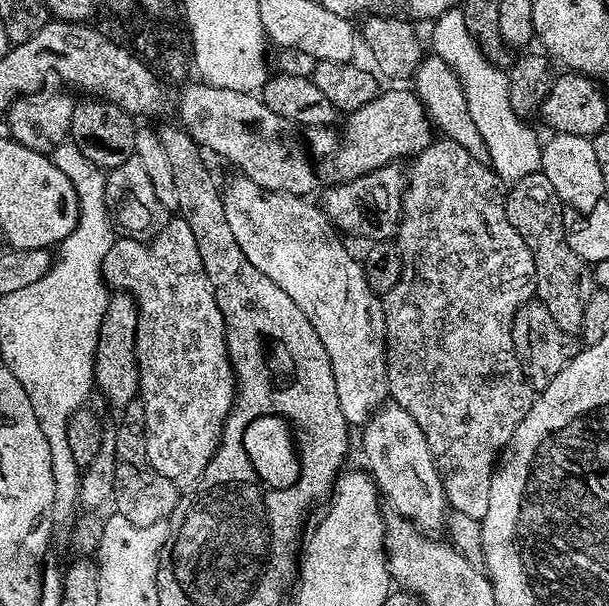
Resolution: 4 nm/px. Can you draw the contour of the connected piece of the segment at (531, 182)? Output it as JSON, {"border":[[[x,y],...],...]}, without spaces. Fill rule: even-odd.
{"border":[[[542,172],[530,174],[514,182],[506,191],[505,201],[509,224],[513,224],[521,240],[525,240],[535,268],[541,268],[541,272],[553,278],[569,278],[563,282],[569,282],[573,286],[571,292],[575,302],[579,306],[586,304],[593,292],[593,270],[588,262],[577,256],[577,252],[573,252],[573,248],[569,248],[567,222],[563,218],[565,207],[553,192],[553,184],[549,184]]]}

